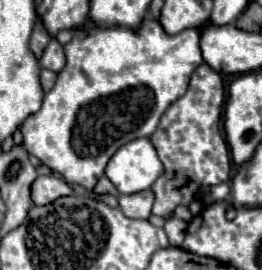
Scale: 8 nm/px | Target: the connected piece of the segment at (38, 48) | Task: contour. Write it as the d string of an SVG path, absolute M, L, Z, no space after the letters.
M39 19L39 21L35 23L35 29L33 29L33 35L31 35L31 51L35 53L35 57L39 57L39 55L43 53L45 45L49 43L49 39L51 39L51 35L47 33L47 29L43 27L43 21Z

